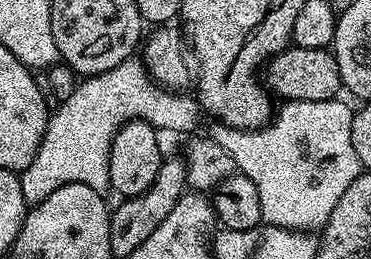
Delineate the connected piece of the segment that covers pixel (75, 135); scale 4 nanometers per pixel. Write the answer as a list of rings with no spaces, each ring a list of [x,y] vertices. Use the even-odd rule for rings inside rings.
[[[136,58],[123,60],[121,64],[114,66],[114,70],[83,77],[77,83],[74,94],[55,105],[54,111],[49,115],[42,142],[38,146],[38,154],[34,154],[34,162],[30,162],[30,166],[26,166],[23,172],[19,173],[25,205],[41,204],[46,198],[50,198],[50,194],[54,194],[54,190],[67,184],[90,186],[90,190],[101,194],[107,193],[110,188],[108,171],[112,143],[120,127],[130,120],[144,120],[157,130],[169,128],[172,132],[195,133],[195,128],[200,124],[202,109],[191,95],[184,95],[188,94],[160,87],[144,69],[143,63]]]

